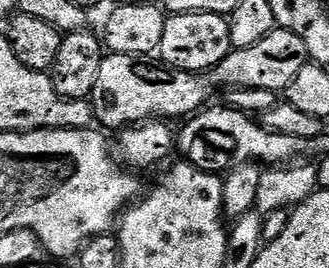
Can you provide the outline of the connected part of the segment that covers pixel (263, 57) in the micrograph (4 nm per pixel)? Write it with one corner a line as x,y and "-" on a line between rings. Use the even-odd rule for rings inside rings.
280,27
251,47
233,48
223,63
202,74
179,71
149,57
109,53
103,57
95,77
91,94
93,116
98,126
106,125
101,127
112,131
154,119
185,119
196,114
208,102
205,100
212,95
213,89
254,89
284,94
291,79
295,79
295,75
299,75
301,68
307,64
310,64
310,59
303,39

